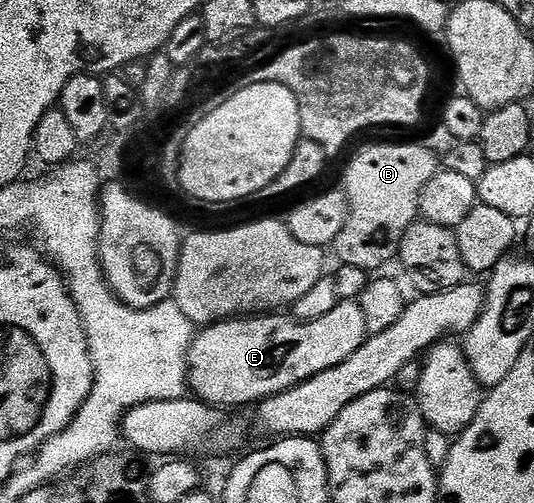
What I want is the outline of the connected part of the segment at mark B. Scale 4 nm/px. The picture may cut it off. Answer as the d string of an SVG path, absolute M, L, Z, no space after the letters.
M366 143L361 148L362 157L355 159L354 170L344 173L344 192L350 210L344 231L334 240L332 252L343 265L373 271L398 257L402 237L419 216L420 191L424 191L428 179L440 172L440 157L426 145Z

